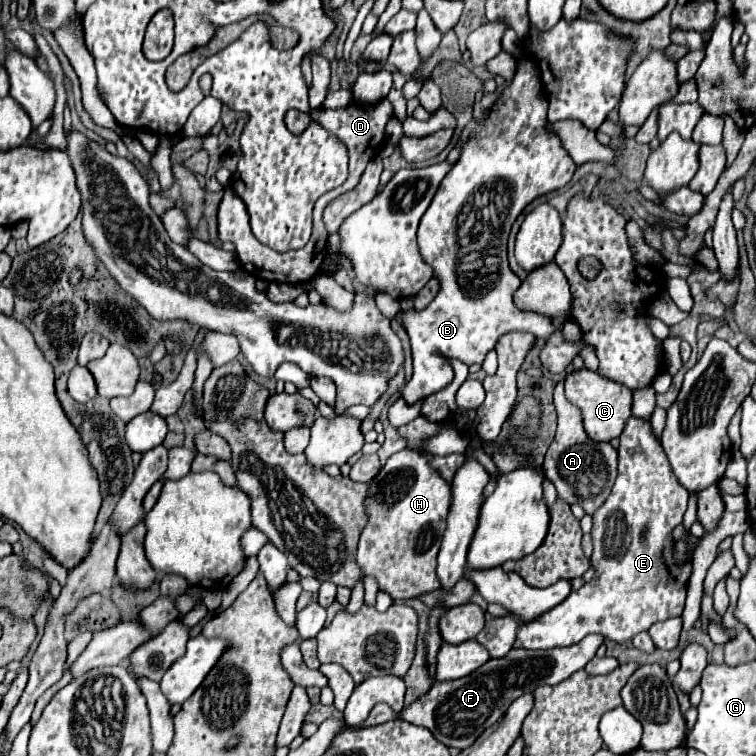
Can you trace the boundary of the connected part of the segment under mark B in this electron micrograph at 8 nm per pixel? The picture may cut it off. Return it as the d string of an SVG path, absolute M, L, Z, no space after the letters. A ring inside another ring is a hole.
M520 58L518 72L512 84L502 90L486 120L472 120L458 140L458 146L462 144L462 154L454 168L442 180L418 228L420 254L434 268L434 276L440 280L440 292L426 308L410 308L402 312L402 326L410 336L414 358L414 376L402 390L402 396L408 404L416 404L452 382L452 358L464 362L466 366L482 364L486 354L496 346L498 338L510 330L524 330L534 334L536 338L546 338L554 332L550 318L518 310L514 306L512 294L520 286L520 278L510 270L506 252L508 232L520 212L534 198L566 186L576 170L576 164L570 162L570 156L562 148L558 136L546 130L546 122L546 98L542 94L540 68L532 60Z

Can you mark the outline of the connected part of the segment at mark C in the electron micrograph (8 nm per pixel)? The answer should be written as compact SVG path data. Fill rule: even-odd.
M584 368L578 372L566 374L564 390L566 390L566 398L582 410L584 428L592 440L610 442L612 438L618 438L622 434L626 420L630 418L630 408L632 408L632 390L630 388Z

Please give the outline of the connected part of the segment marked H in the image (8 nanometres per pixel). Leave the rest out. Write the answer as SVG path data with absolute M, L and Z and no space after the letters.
M410 448L392 454L380 474L368 484L368 526L360 536L356 556L364 576L374 576L380 590L388 592L394 600L406 600L438 590L438 540L442 540L446 530L450 500L450 484L438 476L422 454Z

